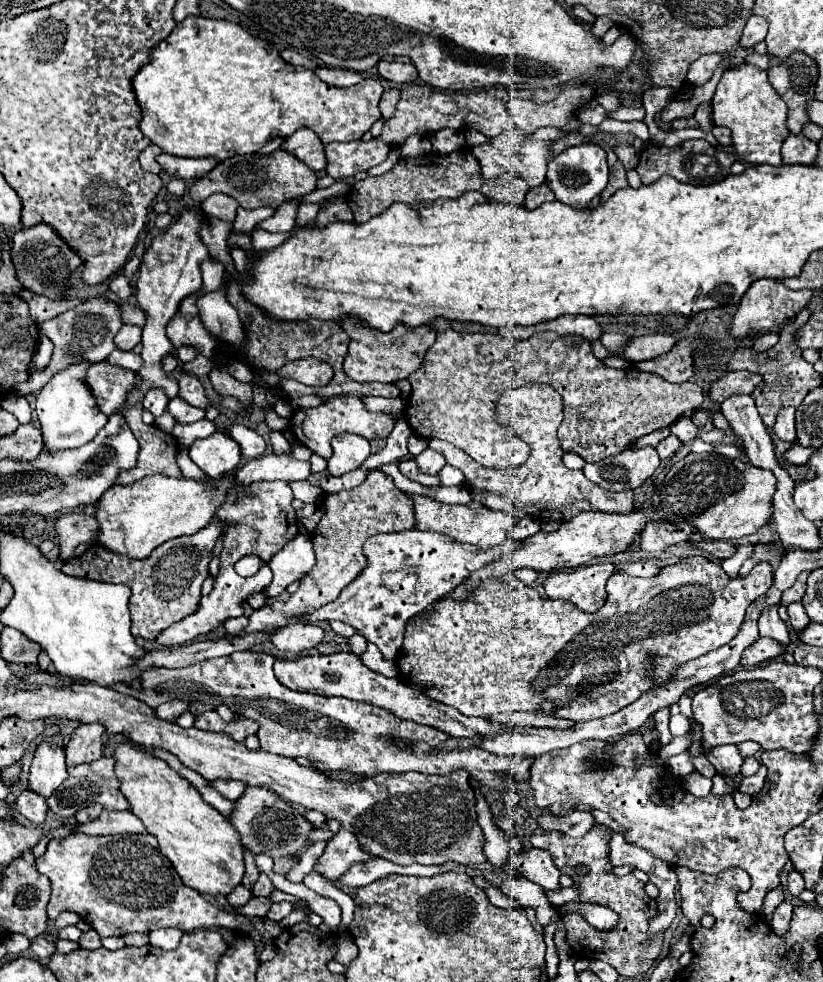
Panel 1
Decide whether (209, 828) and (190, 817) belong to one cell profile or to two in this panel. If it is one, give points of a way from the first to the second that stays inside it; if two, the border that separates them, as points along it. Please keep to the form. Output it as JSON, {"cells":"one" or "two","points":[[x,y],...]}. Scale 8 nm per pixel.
{"cells":"one","points":[[197,817]]}

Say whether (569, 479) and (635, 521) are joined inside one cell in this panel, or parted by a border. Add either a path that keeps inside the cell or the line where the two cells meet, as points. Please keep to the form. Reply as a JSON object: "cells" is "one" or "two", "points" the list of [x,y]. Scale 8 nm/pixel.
{"cells":"two","points":[[561,523],[571,520],[583,511],[595,510],[605,513],[629,514],[637,507]]}

